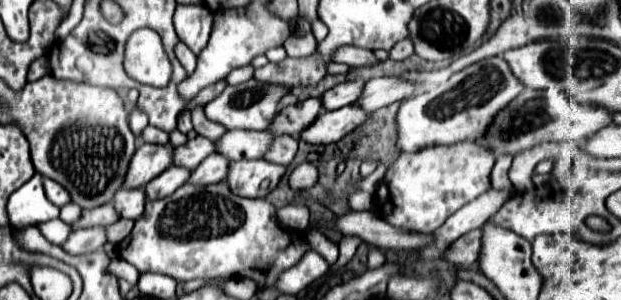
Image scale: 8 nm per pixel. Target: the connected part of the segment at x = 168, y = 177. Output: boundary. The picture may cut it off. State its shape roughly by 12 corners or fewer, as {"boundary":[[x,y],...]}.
{"boundary":[[170,166],[146,186],[148,200],[174,194],[192,170]]}

